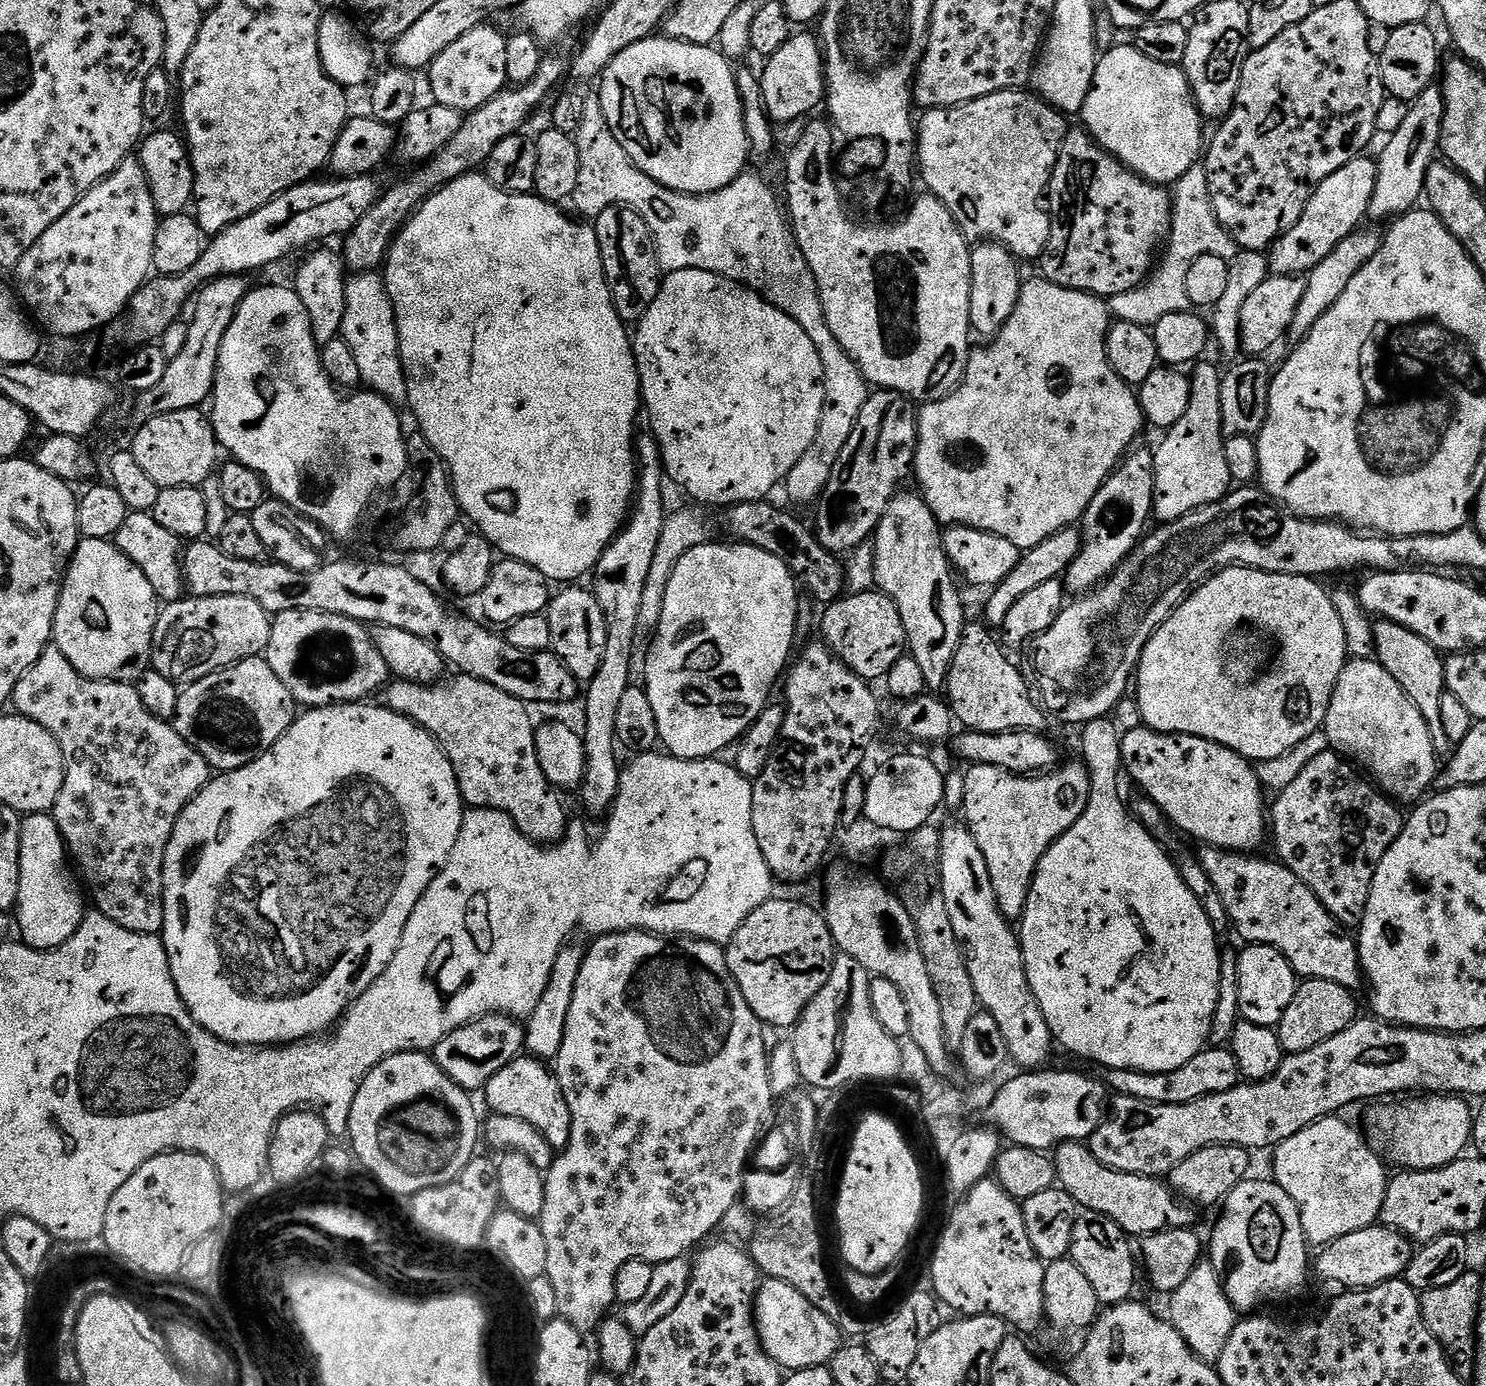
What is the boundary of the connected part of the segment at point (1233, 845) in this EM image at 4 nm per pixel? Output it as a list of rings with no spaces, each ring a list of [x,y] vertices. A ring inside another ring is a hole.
[[[1147,726],[1139,727],[1121,735],[1120,760],[1126,776],[1141,788],[1140,792],[1154,801],[1177,829],[1180,827],[1186,835],[1201,840],[1201,845],[1225,848],[1227,852],[1255,853],[1256,847],[1266,840],[1266,789],[1256,777],[1253,761],[1206,738],[1177,736],[1156,732]]]

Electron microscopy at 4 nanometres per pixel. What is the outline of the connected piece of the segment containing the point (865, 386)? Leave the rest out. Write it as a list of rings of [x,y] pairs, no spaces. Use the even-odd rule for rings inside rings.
[[[590,94],[584,96],[586,107],[582,114],[582,126],[578,126],[575,134],[576,145],[578,146],[578,186],[574,190],[571,203],[576,204],[576,208],[581,212],[579,215],[584,218],[595,218],[602,214],[602,210],[606,210],[615,204],[625,204],[627,208],[632,208],[638,215],[644,219],[646,226],[652,232],[652,238],[656,241],[656,257],[660,263],[661,273],[677,272],[678,270],[710,270],[717,272],[720,276],[725,276],[727,280],[737,280],[739,284],[752,288],[755,292],[760,293],[765,300],[768,300],[778,310],[782,310],[782,314],[790,314],[790,318],[794,318],[794,322],[798,322],[798,326],[802,326],[802,330],[806,330],[806,334],[810,337],[810,342],[814,342],[814,350],[818,350],[818,358],[822,358],[822,370],[824,371],[824,405],[822,406],[822,418],[818,422],[818,434],[814,434],[814,442],[810,442],[810,446],[806,449],[806,454],[802,454],[802,458],[798,458],[798,462],[794,466],[794,470],[790,470],[790,474],[784,479],[782,485],[783,491],[788,491],[788,496],[796,504],[806,504],[810,500],[815,501],[820,493],[824,491],[826,482],[830,482],[830,474],[834,470],[834,462],[838,462],[838,458],[842,454],[842,446],[846,446],[846,438],[850,438],[850,434],[854,430],[854,422],[858,422],[858,414],[862,414],[862,406],[866,406],[870,395],[870,385],[868,379],[860,373],[860,367],[851,360],[842,350],[842,346],[834,338],[834,334],[830,330],[830,322],[826,322],[826,314],[822,306],[822,298],[818,290],[818,282],[814,278],[814,274],[810,270],[810,266],[806,262],[806,258],[802,254],[802,250],[796,246],[796,238],[792,235],[792,226],[788,219],[785,201],[782,199],[781,193],[772,189],[772,184],[764,176],[759,176],[753,170],[745,170],[741,172],[740,177],[734,182],[730,182],[730,186],[726,186],[717,192],[711,192],[705,196],[691,196],[685,192],[675,192],[666,186],[662,186],[658,182],[654,182],[654,178],[647,176],[643,170],[632,161],[630,154],[626,154],[626,150],[622,150],[622,142],[618,142],[618,138],[614,138],[614,130],[610,130],[610,122],[606,122],[606,114],[600,105],[599,95]]]

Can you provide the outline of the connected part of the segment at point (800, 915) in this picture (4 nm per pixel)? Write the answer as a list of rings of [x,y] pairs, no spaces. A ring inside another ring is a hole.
[[[779,898],[758,906],[726,945],[728,969],[746,998],[746,1006],[754,1010],[761,1024],[776,1028],[791,1029],[799,1022],[806,1006],[826,986],[837,955],[819,907]]]

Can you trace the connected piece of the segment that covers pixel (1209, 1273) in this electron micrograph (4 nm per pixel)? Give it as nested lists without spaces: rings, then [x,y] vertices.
[[[1201,1262],[1190,1270],[1190,1278],[1178,1286],[1168,1297],[1167,1319],[1182,1334],[1186,1346],[1194,1350],[1199,1360],[1215,1362],[1222,1358],[1222,1350],[1226,1350],[1226,1341],[1234,1334],[1234,1326],[1238,1323],[1235,1306],[1226,1298],[1224,1288],[1220,1285],[1218,1270],[1210,1262]]]

